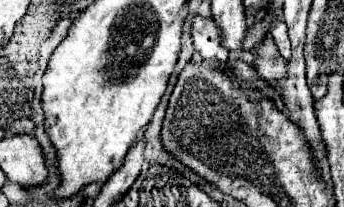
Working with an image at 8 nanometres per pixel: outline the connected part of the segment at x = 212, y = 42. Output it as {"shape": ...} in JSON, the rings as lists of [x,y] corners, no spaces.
{"shape":[[[194,16],[192,40],[194,40],[194,48],[202,58],[228,58],[226,50],[221,46],[219,28],[214,28],[212,20]]]}

